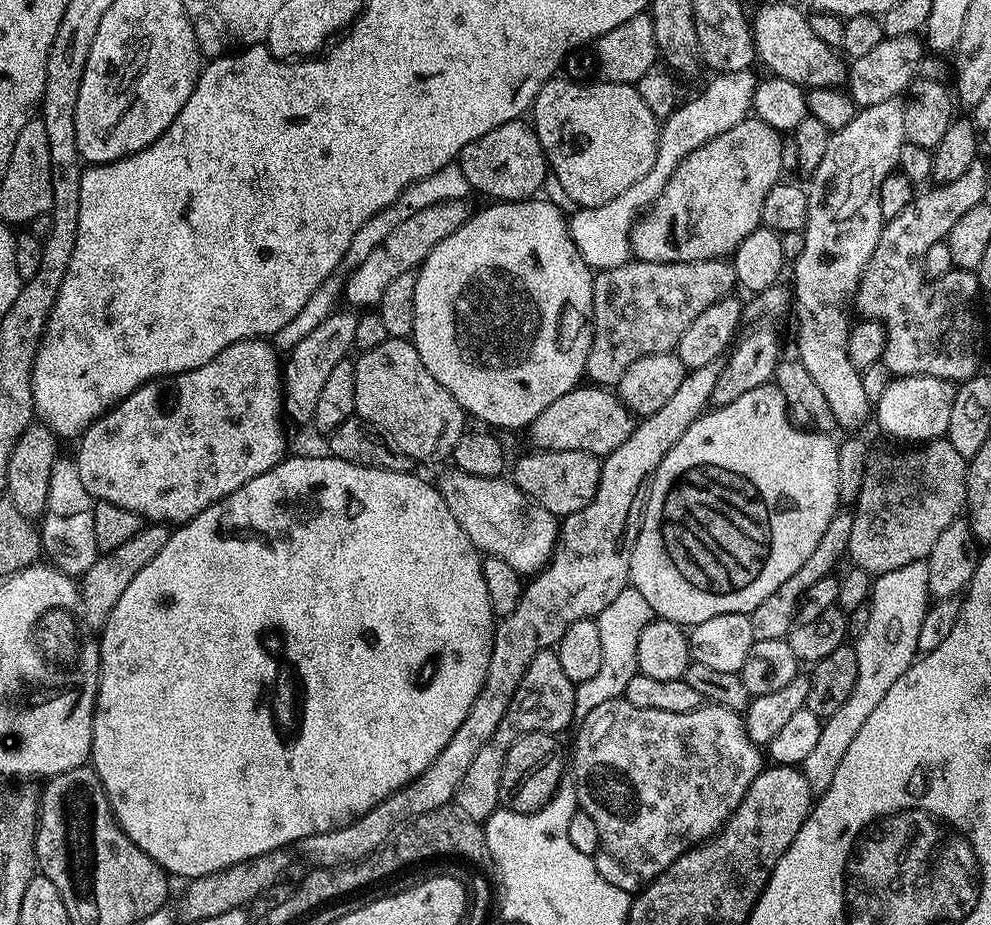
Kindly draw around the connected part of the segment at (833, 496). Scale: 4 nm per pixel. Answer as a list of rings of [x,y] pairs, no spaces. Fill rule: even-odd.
[[[761,386],[750,390],[750,394],[742,394],[742,398],[730,402],[730,406],[705,411],[662,458],[661,464],[651,478],[641,528],[630,554],[628,575],[631,587],[636,588],[638,594],[642,594],[642,598],[646,598],[646,602],[659,619],[671,620],[673,624],[681,626],[695,626],[723,612],[750,613],[754,606],[758,606],[758,602],[762,602],[762,598],[770,598],[770,594],[774,594],[774,590],[778,590],[778,586],[782,586],[782,582],[786,582],[786,578],[790,578],[790,574],[794,574],[794,570],[798,570],[798,566],[802,566],[802,562],[810,558],[814,546],[822,542],[826,526],[830,526],[830,522],[836,517],[838,511],[836,503],[840,500],[842,488],[842,481],[838,478],[838,444],[836,440],[832,441],[831,435],[797,426],[789,416],[788,404],[780,391],[775,386]]]

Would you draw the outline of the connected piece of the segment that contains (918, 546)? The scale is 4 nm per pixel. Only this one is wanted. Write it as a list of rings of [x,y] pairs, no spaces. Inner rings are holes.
[[[946,438],[927,441],[923,446],[916,446],[913,452],[896,452],[893,456],[880,456],[876,461],[873,459],[867,465],[867,471],[860,480],[860,497],[856,500],[856,512],[851,513],[852,529],[850,530],[850,542],[846,549],[847,559],[852,559],[851,563],[855,567],[869,574],[898,570],[915,560],[927,561],[930,550],[934,550],[934,542],[938,542],[938,534],[942,534],[942,530],[946,530],[946,526],[950,526],[955,520],[961,519],[965,511],[968,503],[968,466],[969,461],[962,454],[958,454],[958,450],[954,450],[954,446]]]

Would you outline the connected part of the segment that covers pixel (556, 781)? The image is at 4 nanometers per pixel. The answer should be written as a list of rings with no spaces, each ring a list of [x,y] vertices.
[[[531,732],[520,736],[512,743],[506,754],[506,762],[502,766],[502,778],[500,779],[500,802],[507,811],[537,812],[556,793],[556,789],[560,787],[566,776],[566,756],[565,753],[564,756],[560,753],[560,744],[556,740],[559,739],[551,732]]]

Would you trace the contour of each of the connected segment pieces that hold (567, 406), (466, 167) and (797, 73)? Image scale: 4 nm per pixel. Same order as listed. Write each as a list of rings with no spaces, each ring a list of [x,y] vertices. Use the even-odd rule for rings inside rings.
[[[604,386],[584,387],[571,388],[562,394],[562,398],[554,398],[554,402],[550,402],[550,406],[546,406],[546,410],[542,410],[542,414],[532,420],[526,435],[532,439],[533,449],[542,452],[582,450],[605,458],[630,437],[634,416],[621,404],[619,395]]]
[[[523,119],[511,120],[470,142],[463,148],[458,157],[462,174],[468,180],[469,189],[494,190],[500,194],[499,199],[504,202],[519,202],[525,198],[532,198],[544,184],[544,179],[549,179],[550,165],[546,159],[546,149],[536,136],[535,127],[531,123],[524,124]]]
[[[770,4],[758,9],[756,17],[753,15],[750,20],[755,49],[759,53],[764,52],[765,58],[776,71],[773,73],[781,80],[789,80],[809,89],[839,89],[840,83],[843,80],[845,83],[850,76],[850,68],[845,57],[818,36],[813,25],[809,21],[804,21],[805,13],[797,8],[792,4]]]

